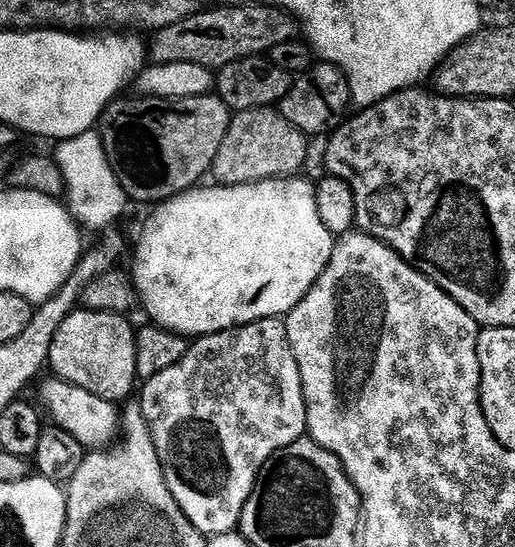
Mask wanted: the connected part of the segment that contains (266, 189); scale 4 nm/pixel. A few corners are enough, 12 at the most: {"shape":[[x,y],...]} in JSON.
{"shape":[[315,182],[197,186],[130,276],[185,337],[287,316],[334,236]]}

